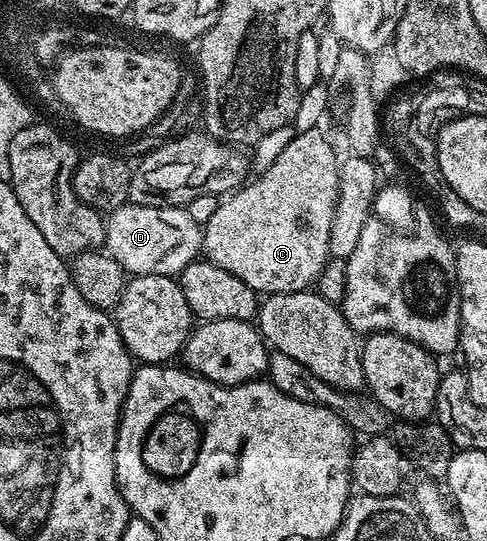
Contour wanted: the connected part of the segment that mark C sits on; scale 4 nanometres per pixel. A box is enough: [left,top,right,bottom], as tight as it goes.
[203,128,339,295]

